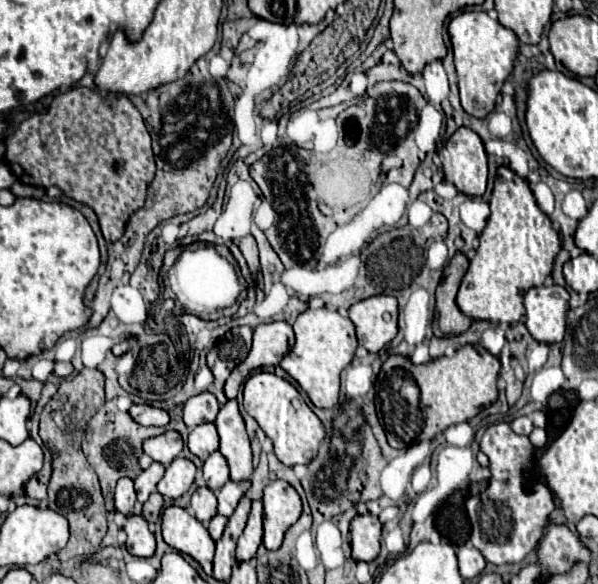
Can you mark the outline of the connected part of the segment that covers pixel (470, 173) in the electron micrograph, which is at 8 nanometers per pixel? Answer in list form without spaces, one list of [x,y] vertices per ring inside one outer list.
[[[459,128],[459,130],[455,130],[453,136],[439,150],[439,158],[443,162],[445,180],[449,180],[451,184],[455,184],[455,188],[461,194],[483,196],[485,186],[487,186],[487,154],[485,154],[481,138],[471,128]]]

